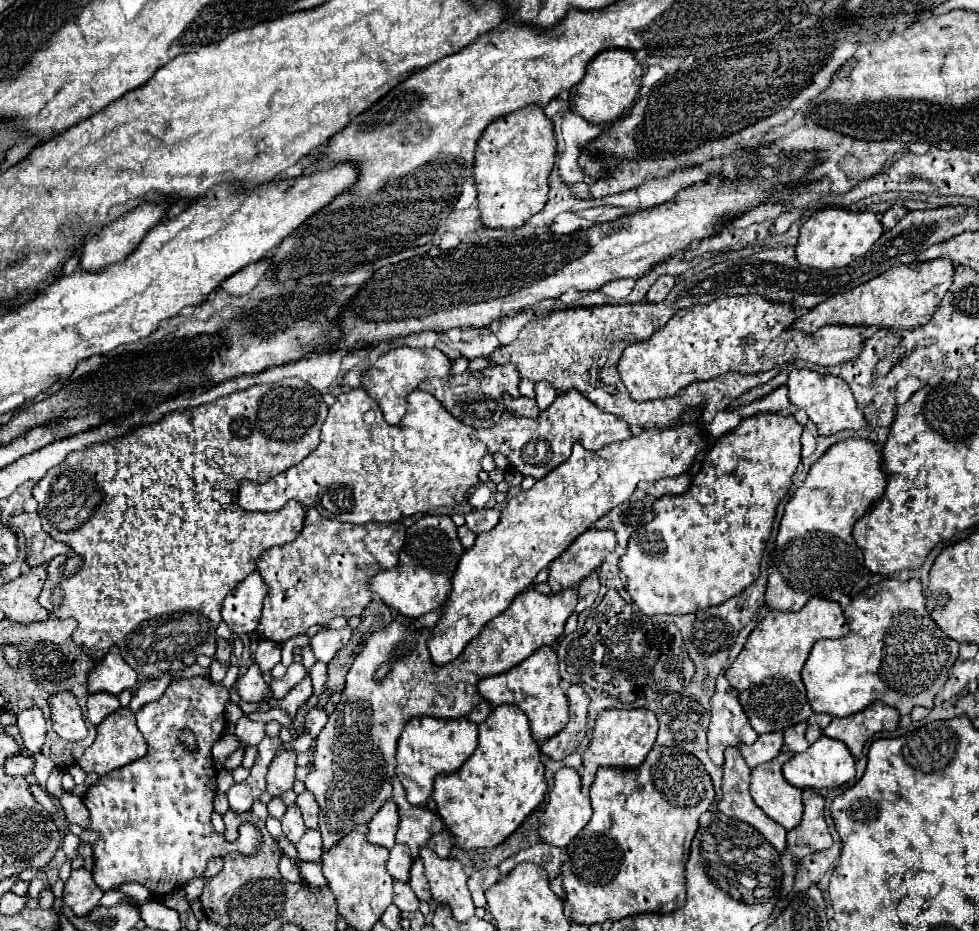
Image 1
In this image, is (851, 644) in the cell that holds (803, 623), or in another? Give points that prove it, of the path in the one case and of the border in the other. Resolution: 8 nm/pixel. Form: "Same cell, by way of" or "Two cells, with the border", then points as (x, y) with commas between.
Two cells, with the border (804, 683), (801, 672), (812, 647), (819, 640), (841, 639), (850, 631), (849, 623), (843, 610)

